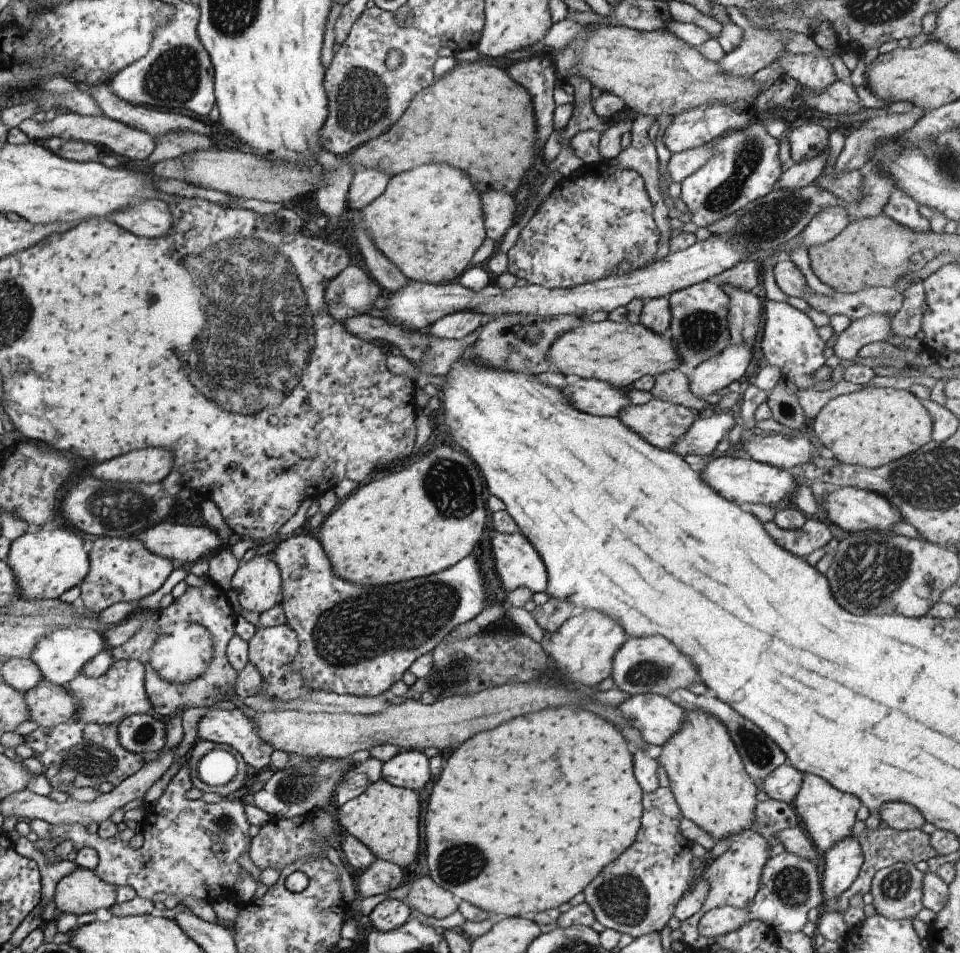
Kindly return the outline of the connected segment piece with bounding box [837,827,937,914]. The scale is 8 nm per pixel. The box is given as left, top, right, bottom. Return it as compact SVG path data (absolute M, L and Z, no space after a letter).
M890 827L884 829L878 828L867 835L862 834L856 839L858 839L861 844L861 849L864 853L864 862L861 866L861 872L852 883L852 886L839 896L837 905L839 906L838 910L842 914L848 910L848 905L850 904L849 900L852 896L855 894L862 894L864 896L866 893L870 892L872 879L881 868L893 865L897 862L915 865L918 864L918 862L922 862L922 860L927 861L937 855L937 852L930 844L931 835L922 831L922 829L897 831Z

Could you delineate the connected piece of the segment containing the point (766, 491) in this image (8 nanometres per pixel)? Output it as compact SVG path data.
M719 456L713 458L701 470L701 479L710 485L727 501L734 501L737 505L745 507L754 503L772 504L779 507L785 496L794 498L797 482L795 477L787 471L771 464L761 463L754 459L734 458L734 456Z

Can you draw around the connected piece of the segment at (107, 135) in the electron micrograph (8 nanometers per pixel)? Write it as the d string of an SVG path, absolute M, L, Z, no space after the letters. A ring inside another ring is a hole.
M72 111L58 112L57 116L50 121L36 122L35 119L26 119L19 124L19 129L28 136L29 140L48 140L52 137L64 141L86 141L96 146L104 146L112 150L118 156L126 156L132 160L146 160L155 147L153 136L150 133L140 129L125 125L122 121L117 121L102 115L91 117L90 115L81 115Z

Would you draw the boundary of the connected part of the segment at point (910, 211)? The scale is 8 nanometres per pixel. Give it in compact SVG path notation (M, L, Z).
M898 188L891 190L888 202L883 206L882 214L893 218L896 222L911 228L914 232L932 231L930 221L920 215L918 203Z

